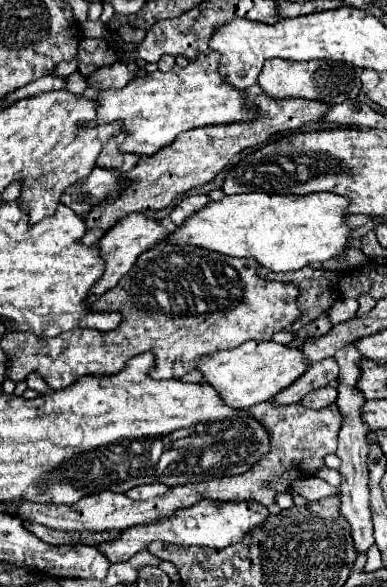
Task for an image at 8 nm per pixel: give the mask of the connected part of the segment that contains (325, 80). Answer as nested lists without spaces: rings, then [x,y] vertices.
[[[270,59],[264,63],[258,83],[262,91],[272,99],[286,99],[286,97],[304,97],[304,99],[318,99],[330,105],[342,103],[346,99],[356,99],[360,93],[360,73],[362,69],[338,63],[338,61],[282,61]]]

